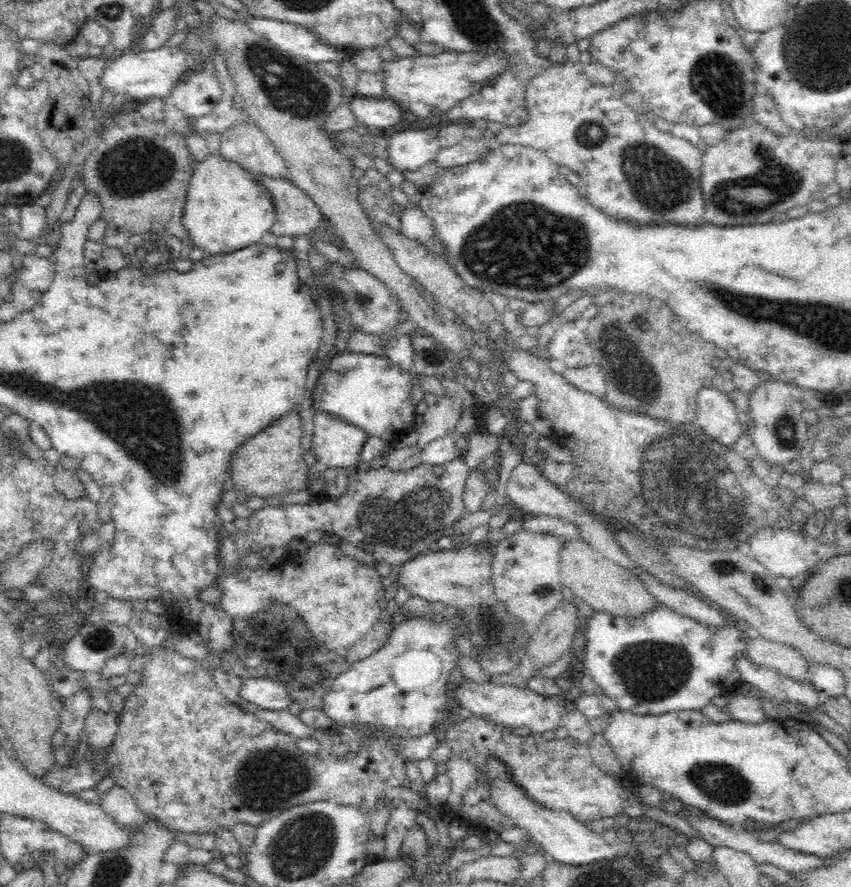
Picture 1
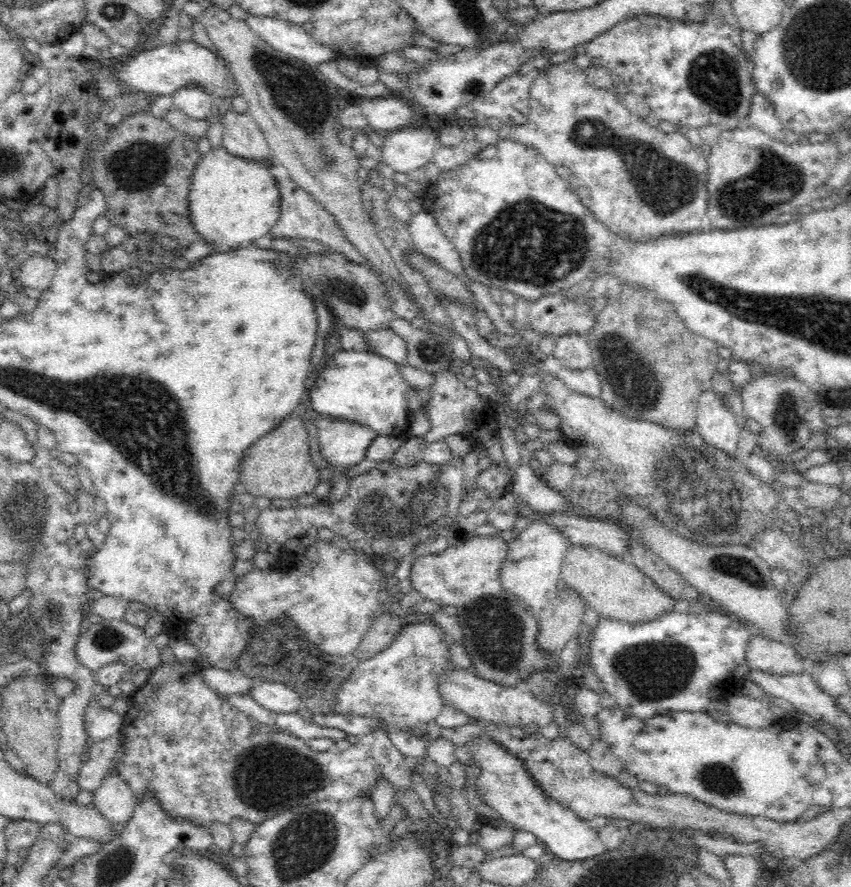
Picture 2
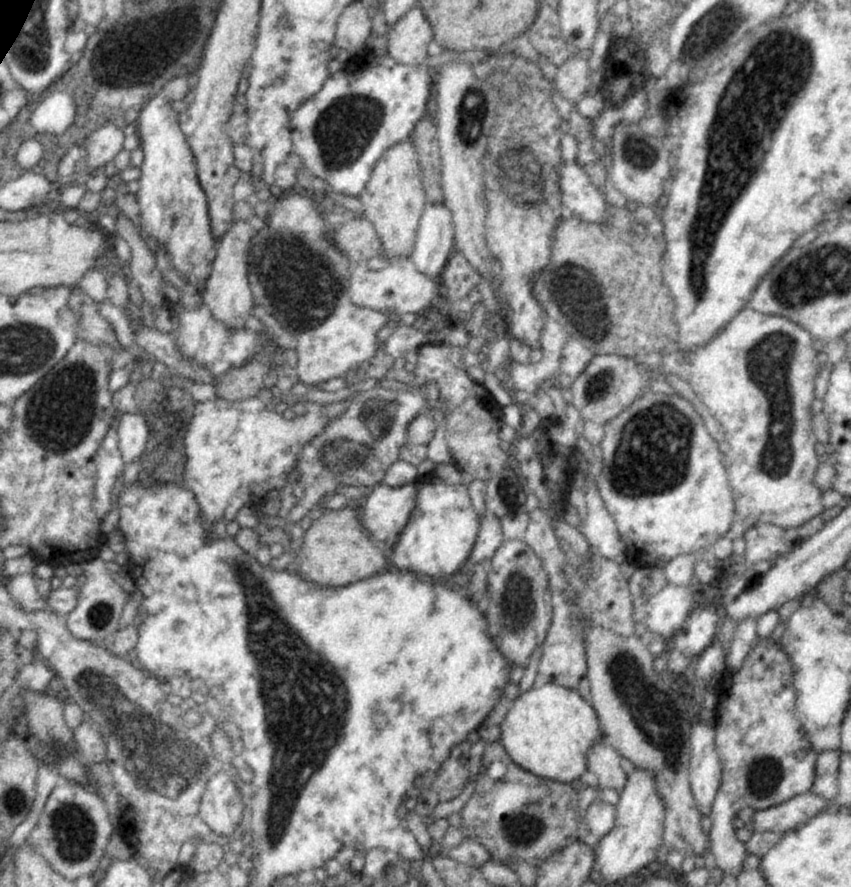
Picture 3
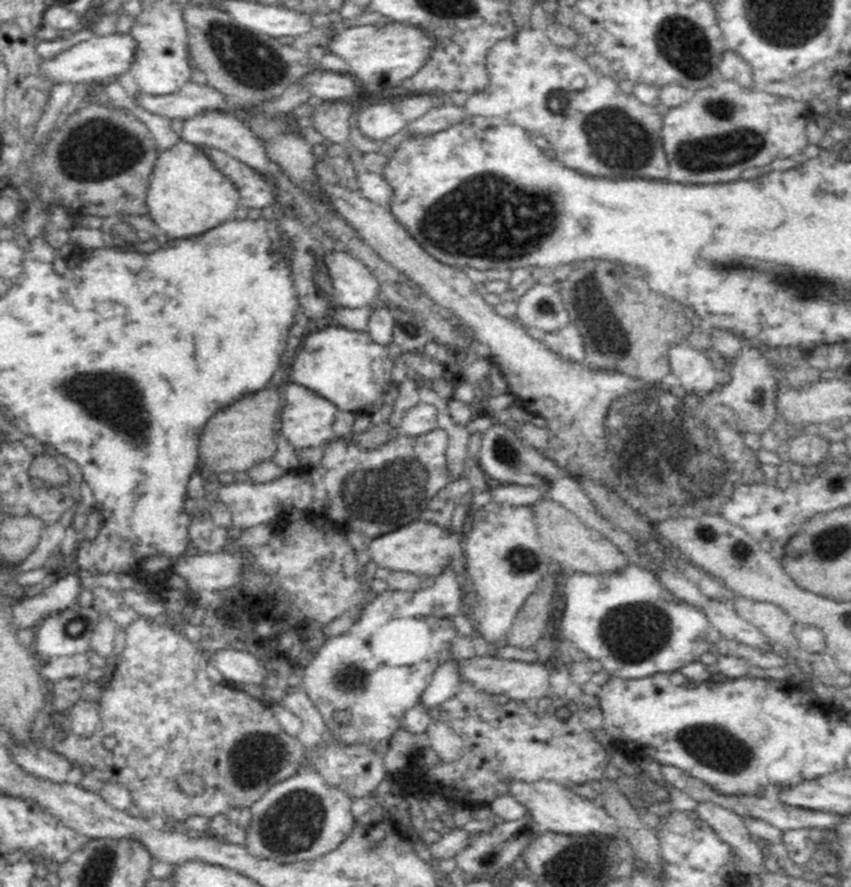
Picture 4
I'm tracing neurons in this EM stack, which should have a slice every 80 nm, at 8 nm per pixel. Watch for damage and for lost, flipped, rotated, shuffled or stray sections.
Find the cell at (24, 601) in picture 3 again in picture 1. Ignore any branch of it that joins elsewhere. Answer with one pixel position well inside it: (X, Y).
(100, 730)

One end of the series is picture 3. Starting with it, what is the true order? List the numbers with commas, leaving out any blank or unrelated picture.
3, 2, 1, 4

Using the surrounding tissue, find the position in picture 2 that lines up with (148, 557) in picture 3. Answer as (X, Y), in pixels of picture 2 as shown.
(189, 626)

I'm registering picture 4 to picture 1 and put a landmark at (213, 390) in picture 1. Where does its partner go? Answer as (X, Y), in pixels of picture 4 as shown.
(188, 369)

